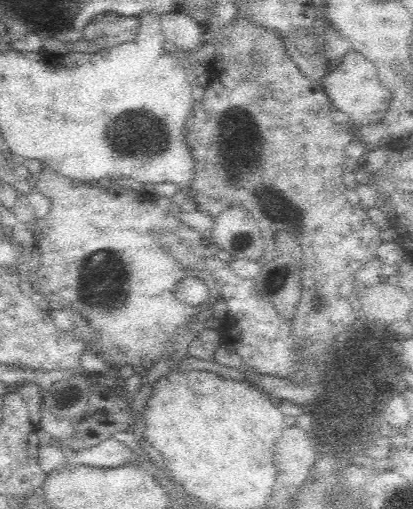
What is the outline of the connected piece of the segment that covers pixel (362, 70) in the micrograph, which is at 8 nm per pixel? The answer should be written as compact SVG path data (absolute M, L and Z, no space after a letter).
M350 50L340 59L330 59L330 69L323 80L323 90L326 91L332 107L350 116L356 124L380 122L388 110L391 92L384 87L385 80L377 69L364 55Z

